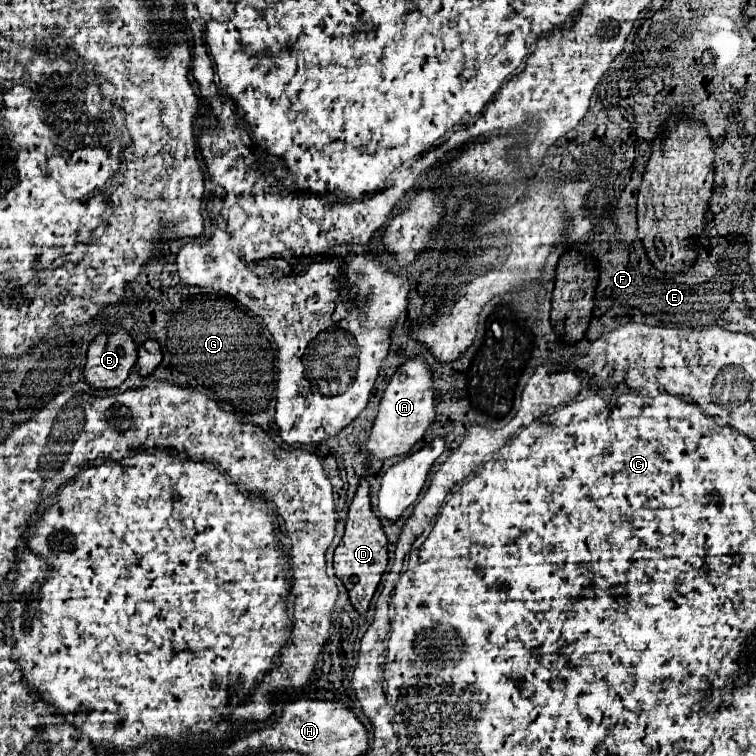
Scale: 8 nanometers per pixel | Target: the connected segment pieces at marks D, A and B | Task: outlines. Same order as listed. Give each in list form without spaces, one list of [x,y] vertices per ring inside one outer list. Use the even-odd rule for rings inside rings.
[[[362,480],[350,510],[348,510],[348,522],[346,522],[346,532],[342,542],[334,550],[334,572],[342,580],[342,584],[348,590],[350,602],[356,608],[360,616],[366,616],[370,600],[380,584],[380,578],[386,570],[388,564],[388,550],[386,550],[386,536],[382,532],[380,520],[374,516],[370,508],[370,494],[368,494],[368,480]]]
[[[412,358],[402,364],[392,380],[388,382],[384,396],[380,400],[380,410],[374,420],[370,440],[366,444],[368,454],[378,460],[404,456],[412,450],[412,446],[424,436],[428,426],[434,422],[434,390],[432,390],[432,374],[428,364],[422,358]]]
[[[118,328],[112,334],[100,334],[88,348],[84,378],[96,390],[116,388],[132,372],[136,358],[136,344],[126,330]]]

